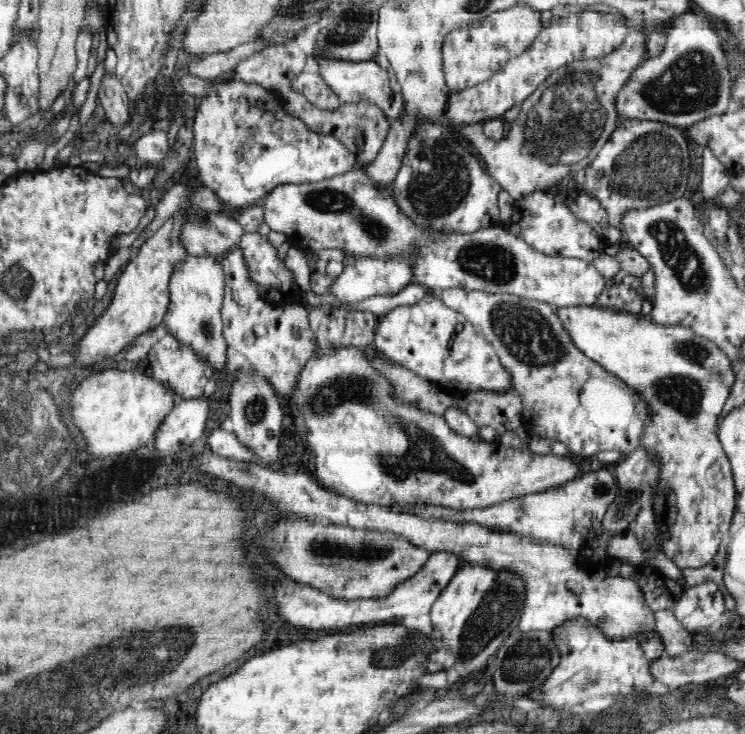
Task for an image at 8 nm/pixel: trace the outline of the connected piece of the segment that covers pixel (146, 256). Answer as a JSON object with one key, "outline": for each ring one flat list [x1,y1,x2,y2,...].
{"outline":[[175,212,172,218,166,220,159,230,144,241,137,255,118,273,112,302,108,304,104,314,88,328,80,344,73,348,75,359,82,364,85,372,88,367,100,362,106,356,116,356,138,335,158,326,164,320,169,304,168,286,170,286,171,272,174,266,188,255,188,250,178,241,178,234,181,234,181,226,184,222,186,222,186,213]]}

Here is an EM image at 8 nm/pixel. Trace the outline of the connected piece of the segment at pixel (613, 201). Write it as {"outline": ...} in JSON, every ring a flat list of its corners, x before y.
{"outline":[[623,118,620,126,614,129,613,134,610,134,610,141,606,142,602,150,598,152,597,158,594,158,593,162,582,168,576,174,575,179,583,192,596,197,600,201,602,207,607,211,610,225,620,229,620,233,624,235,621,222,626,211,658,206,684,196,691,172,687,142,681,128,654,120]]}

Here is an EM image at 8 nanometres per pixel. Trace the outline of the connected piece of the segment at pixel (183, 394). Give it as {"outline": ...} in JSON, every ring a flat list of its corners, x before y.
{"outline":[[171,334,158,339,150,348,147,358,147,367,141,368,143,373,171,388,178,399,200,398,204,394,204,386,208,384,208,380,214,378,211,366,203,358,198,357,187,344,181,344]]}

